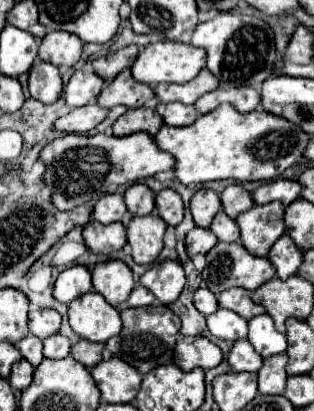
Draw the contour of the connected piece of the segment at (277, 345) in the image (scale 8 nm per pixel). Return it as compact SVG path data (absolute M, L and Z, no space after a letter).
M261 314L249 320L249 342L263 358L287 350L287 336L275 330L273 318L269 314Z

